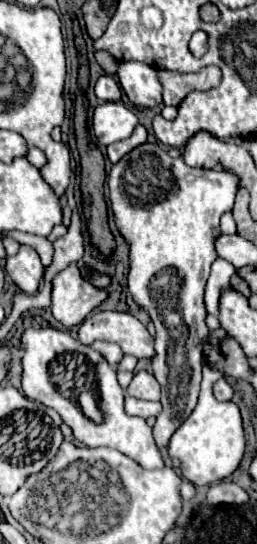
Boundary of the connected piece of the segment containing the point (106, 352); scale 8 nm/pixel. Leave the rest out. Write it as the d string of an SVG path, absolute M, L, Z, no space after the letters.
M96 341L96 343L92 343L90 347L92 347L94 351L98 351L98 353L102 353L102 355L104 355L104 359L106 359L110 365L116 365L116 363L122 359L122 355L124 355L116 343Z

